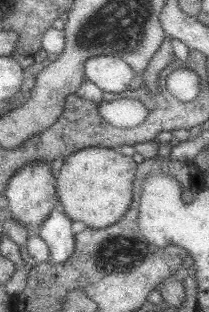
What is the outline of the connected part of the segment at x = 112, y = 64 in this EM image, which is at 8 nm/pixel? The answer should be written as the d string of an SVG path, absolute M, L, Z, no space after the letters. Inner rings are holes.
M110 55L90 57L85 63L86 80L107 92L130 89L136 72L121 58Z

